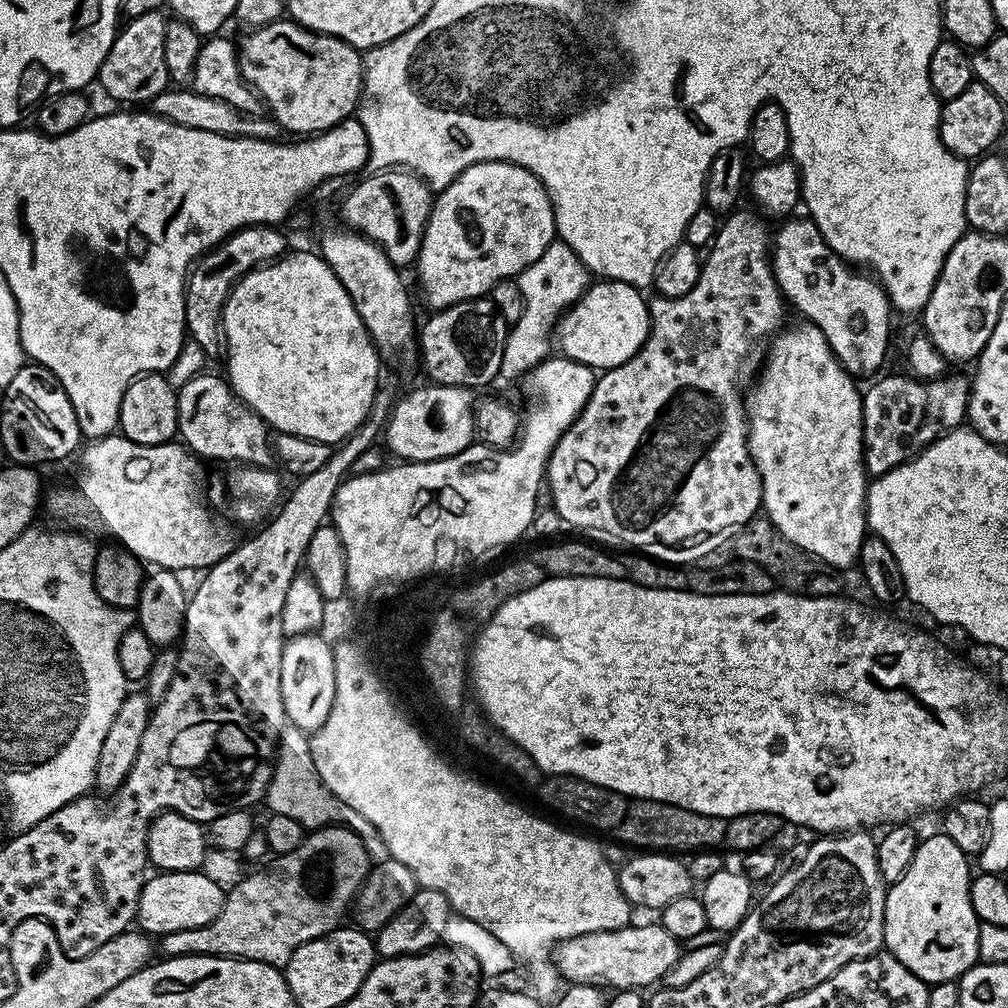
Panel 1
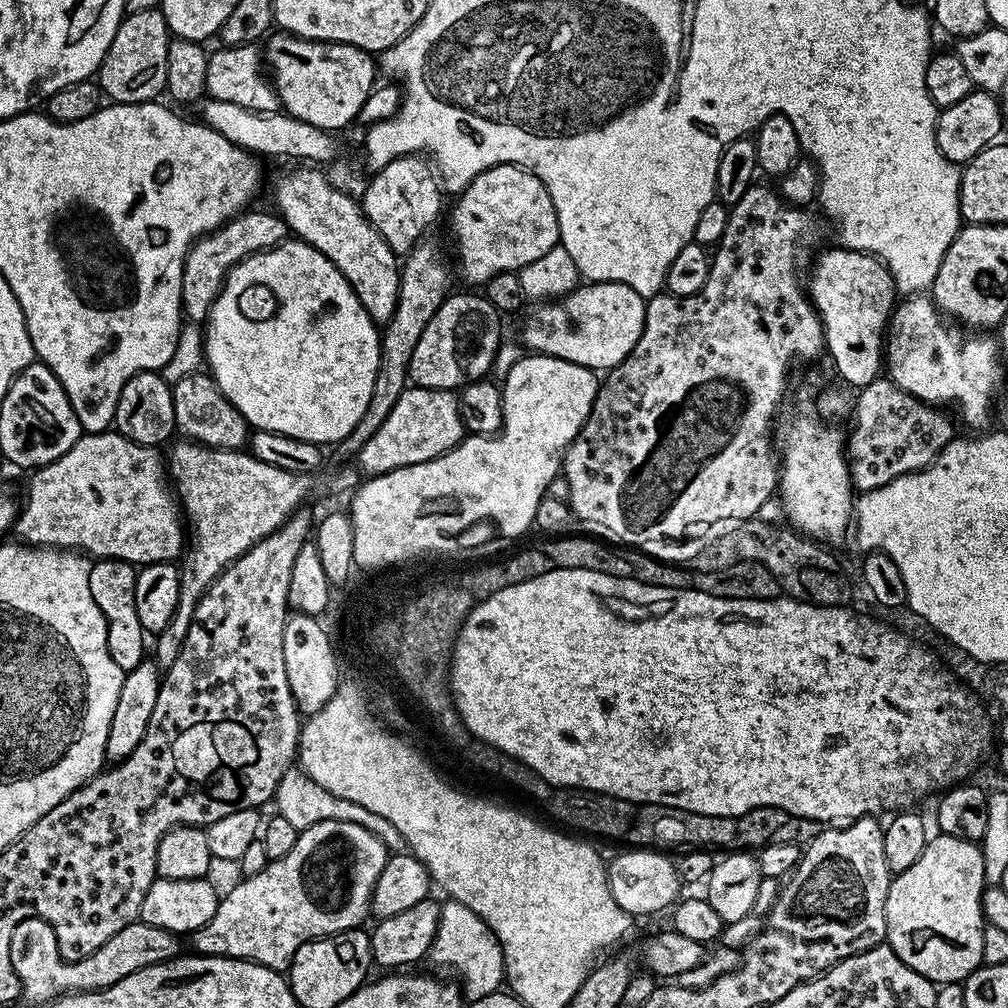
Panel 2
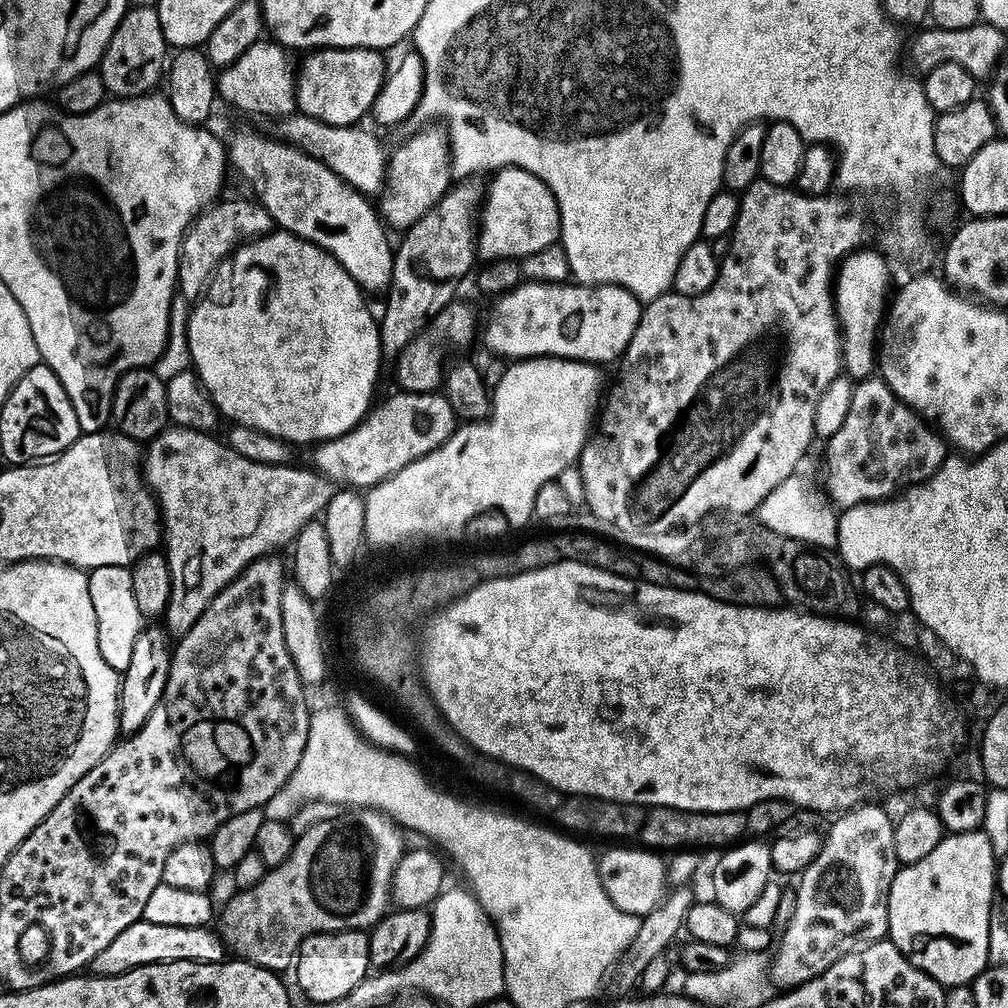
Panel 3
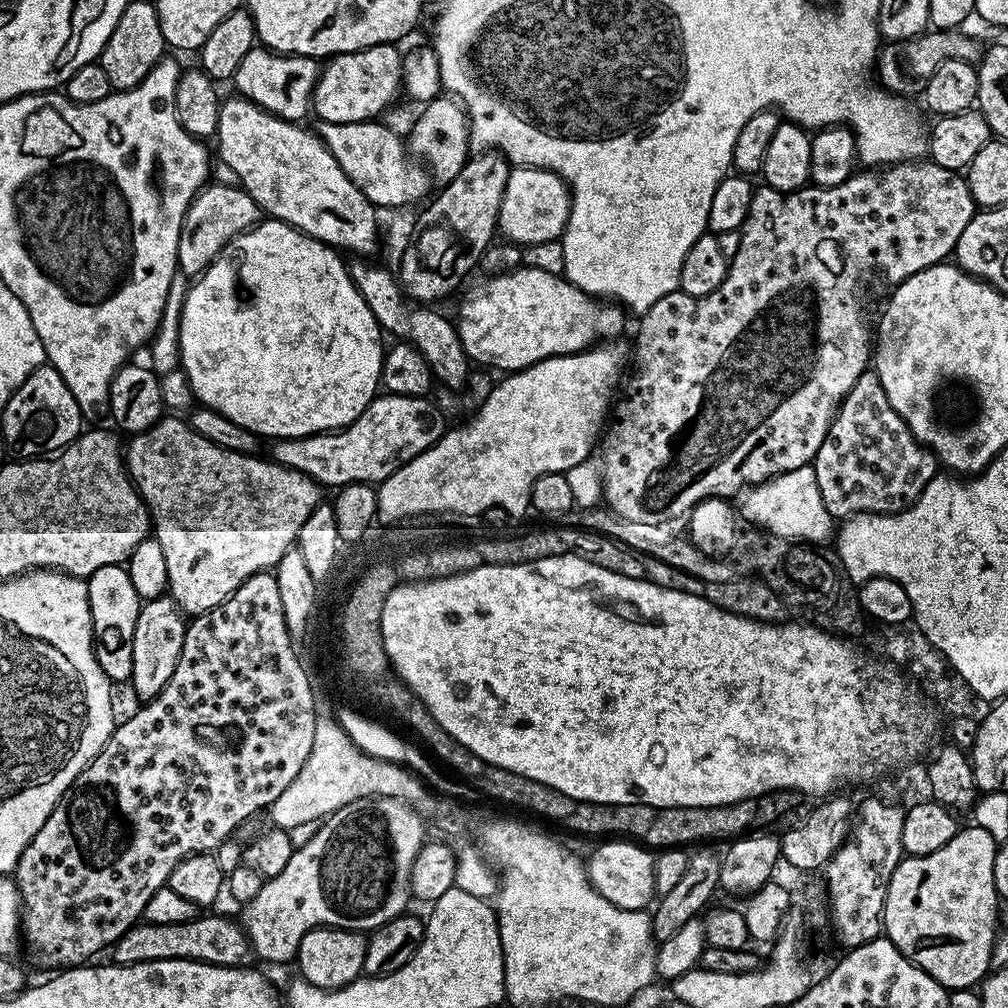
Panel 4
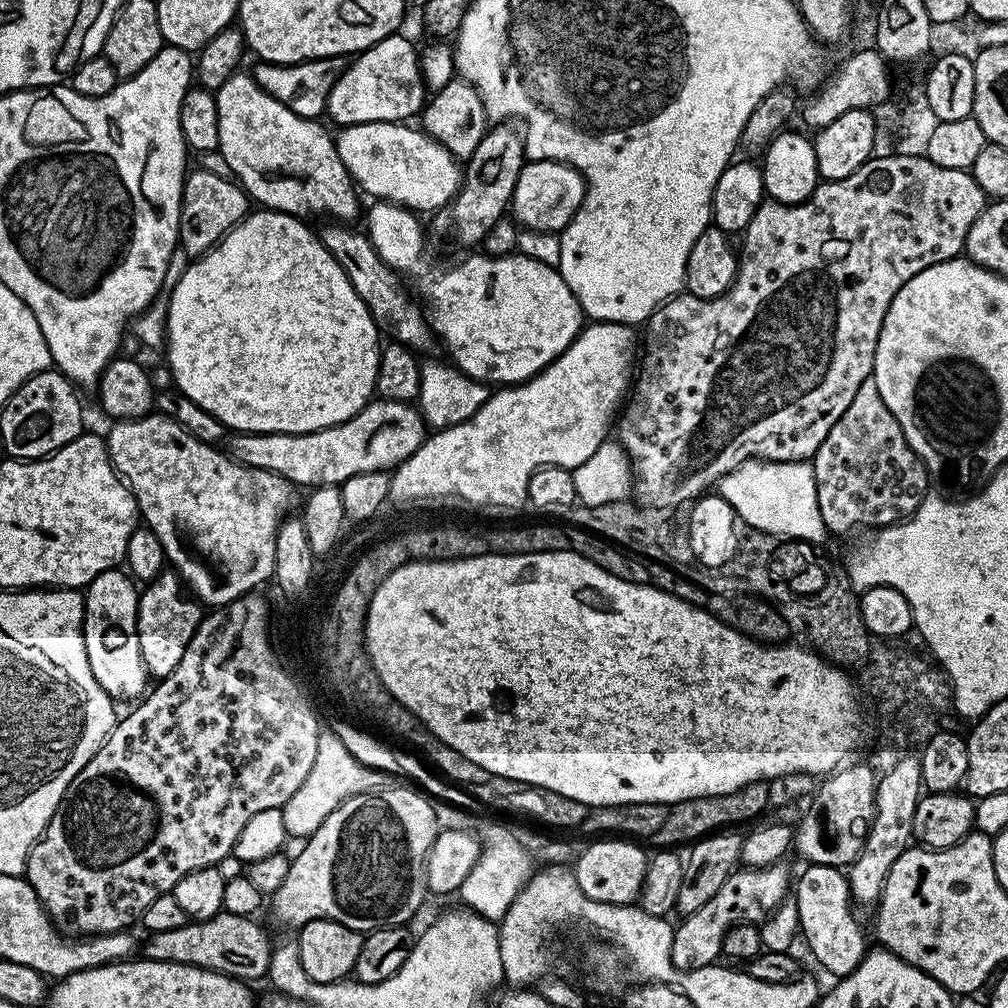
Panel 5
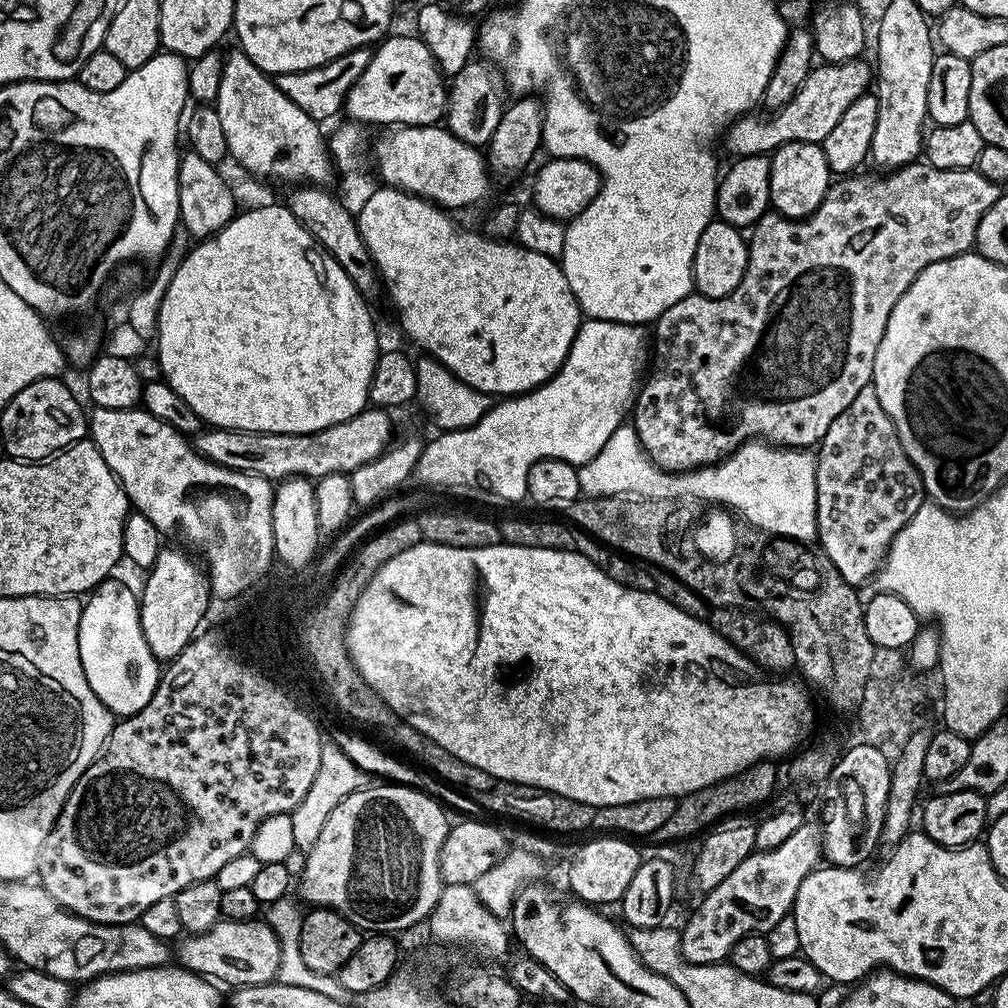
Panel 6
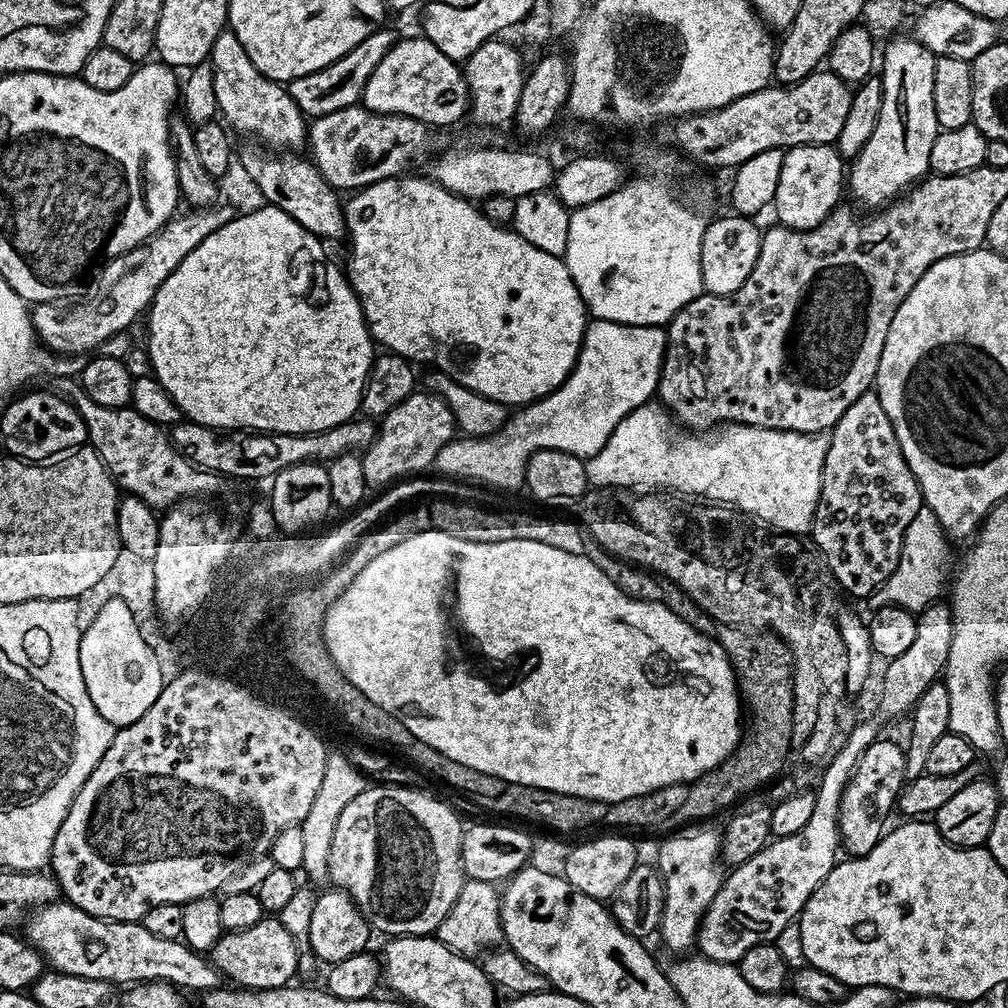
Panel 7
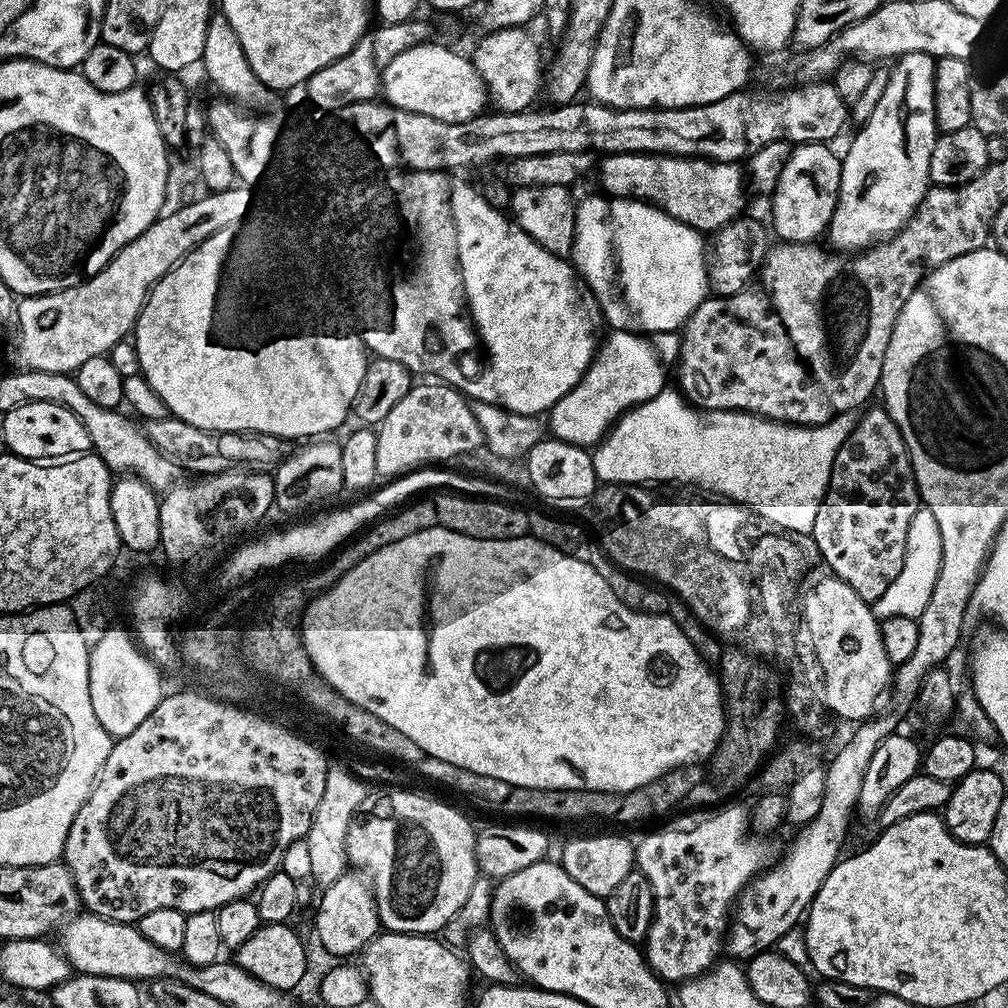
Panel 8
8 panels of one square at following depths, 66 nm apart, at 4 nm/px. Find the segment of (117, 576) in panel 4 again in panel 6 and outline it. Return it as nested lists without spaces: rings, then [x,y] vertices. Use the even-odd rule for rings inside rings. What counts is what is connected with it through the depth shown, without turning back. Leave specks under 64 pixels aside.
[[[116,579],[104,580],[83,601],[78,622],[78,654],[90,690],[98,694],[113,717],[123,718],[138,714],[150,702],[160,684],[162,664],[142,634],[137,593]]]

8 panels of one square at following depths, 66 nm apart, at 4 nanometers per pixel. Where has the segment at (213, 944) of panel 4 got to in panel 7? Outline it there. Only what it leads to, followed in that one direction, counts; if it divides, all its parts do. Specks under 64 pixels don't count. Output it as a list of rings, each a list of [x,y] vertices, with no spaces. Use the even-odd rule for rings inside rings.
[[[265,918],[254,926],[246,926],[246,930],[225,931],[212,947],[210,962],[225,981],[241,988],[283,988],[293,983],[292,975],[300,964],[300,952],[296,948],[299,948],[298,942],[278,918]]]

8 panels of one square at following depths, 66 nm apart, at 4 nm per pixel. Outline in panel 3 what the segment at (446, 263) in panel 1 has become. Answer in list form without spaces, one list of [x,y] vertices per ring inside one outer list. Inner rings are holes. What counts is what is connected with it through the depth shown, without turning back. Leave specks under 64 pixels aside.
[[[521,168],[499,169],[492,178],[492,181],[487,181],[482,213],[478,218],[476,251],[479,259],[484,262],[489,260],[521,261],[524,257],[538,254],[538,250],[546,250],[546,246],[557,243],[560,235],[560,211],[552,191],[534,174]]]

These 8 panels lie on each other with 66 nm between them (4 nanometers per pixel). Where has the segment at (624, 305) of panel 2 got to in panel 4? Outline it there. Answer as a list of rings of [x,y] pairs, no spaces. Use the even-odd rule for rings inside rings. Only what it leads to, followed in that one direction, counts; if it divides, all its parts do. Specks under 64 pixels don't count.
[[[523,266],[501,276],[489,279],[488,288],[480,288],[469,300],[460,304],[460,320],[458,331],[460,341],[469,361],[476,366],[493,364],[501,368],[501,373],[521,372],[540,360],[548,360],[551,356],[570,356],[574,352],[583,352],[597,342],[604,342],[607,336],[616,336],[624,328],[623,307],[612,302],[601,302],[590,298],[587,292],[576,288],[567,278],[550,274],[546,270],[525,268]]]

